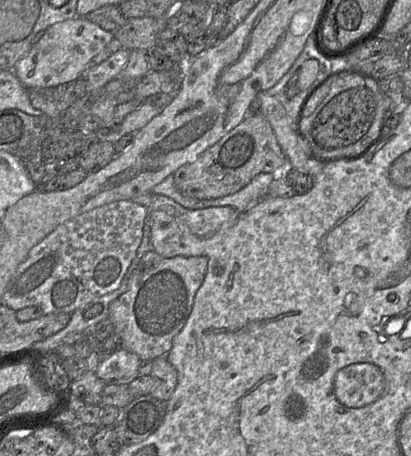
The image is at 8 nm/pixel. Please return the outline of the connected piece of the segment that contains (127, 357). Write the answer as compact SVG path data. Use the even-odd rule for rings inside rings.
M120 348L109 355L95 370L98 378L106 384L128 385L138 377L139 357L125 348Z

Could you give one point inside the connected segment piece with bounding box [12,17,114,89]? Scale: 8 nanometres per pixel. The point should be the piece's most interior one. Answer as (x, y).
(61, 54)

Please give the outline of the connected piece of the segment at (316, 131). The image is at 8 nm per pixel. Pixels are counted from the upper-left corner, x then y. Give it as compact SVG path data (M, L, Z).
M356 72L332 74L309 99L303 115L312 114L309 146L317 159L355 159L381 137L384 114L391 111L393 99L384 94L378 81Z

